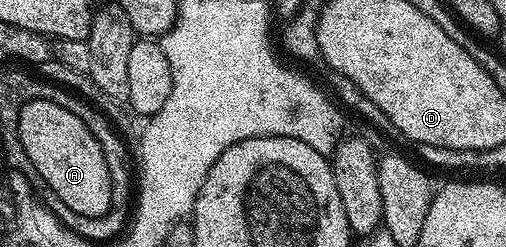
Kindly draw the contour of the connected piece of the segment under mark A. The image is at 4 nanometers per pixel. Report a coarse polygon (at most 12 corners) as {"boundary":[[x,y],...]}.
{"boundary":[[35,98],[19,140],[71,209],[101,209],[96,137],[76,114]]}

